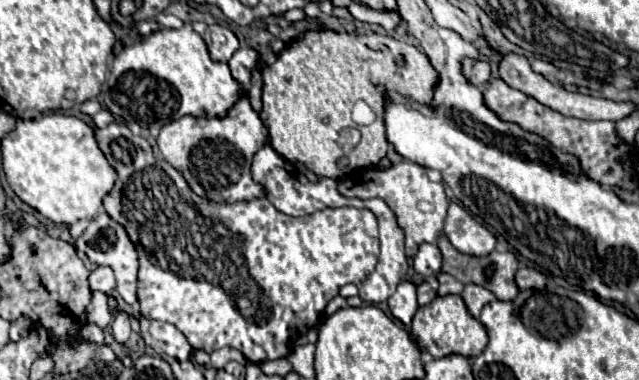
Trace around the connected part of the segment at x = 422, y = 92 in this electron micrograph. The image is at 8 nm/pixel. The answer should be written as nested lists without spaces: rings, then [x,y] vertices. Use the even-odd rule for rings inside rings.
[[[306,30],[300,38],[290,40],[282,54],[276,56],[272,64],[266,64],[260,70],[262,76],[262,110],[260,120],[268,128],[272,148],[290,162],[302,162],[310,172],[324,178],[342,178],[342,174],[352,174],[354,170],[378,166],[386,156],[390,144],[386,140],[384,128],[384,104],[388,92],[400,92],[404,98],[410,98],[416,104],[432,104],[434,86],[438,84],[438,72],[432,68],[428,56],[418,48],[382,34],[354,34],[346,30]],[[356,100],[364,100],[374,112],[376,120],[370,126],[358,126],[362,132],[360,144],[350,152],[342,154],[342,148],[336,144],[338,130],[350,128],[350,114]]]

